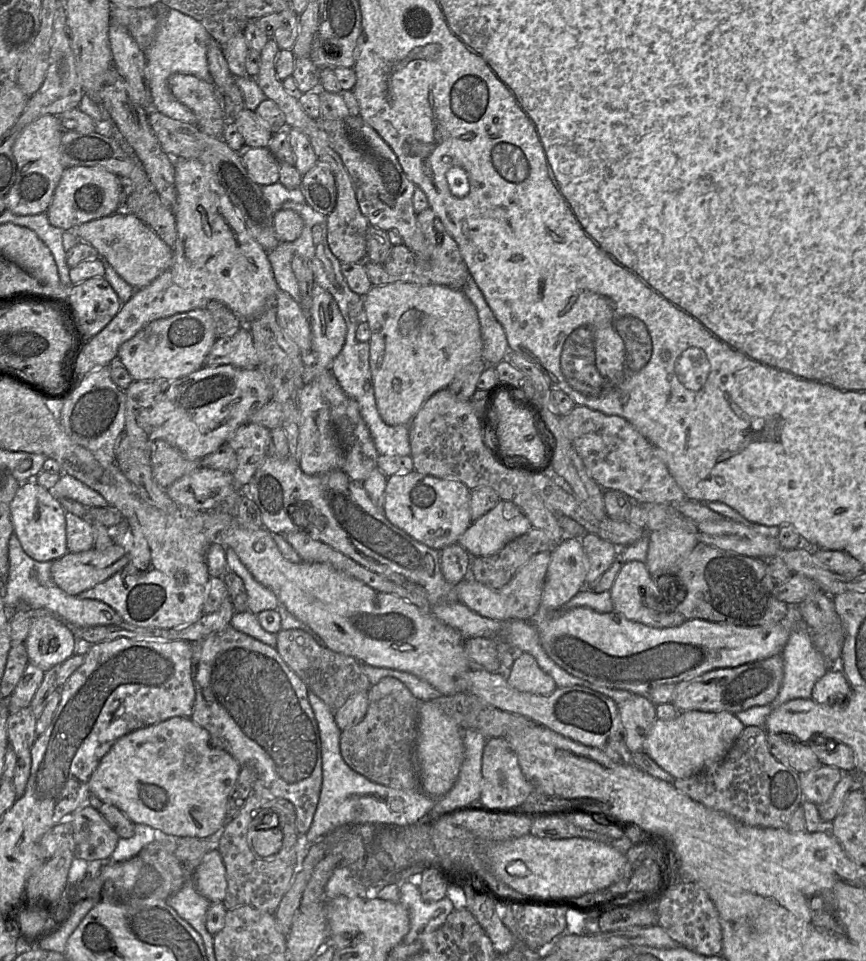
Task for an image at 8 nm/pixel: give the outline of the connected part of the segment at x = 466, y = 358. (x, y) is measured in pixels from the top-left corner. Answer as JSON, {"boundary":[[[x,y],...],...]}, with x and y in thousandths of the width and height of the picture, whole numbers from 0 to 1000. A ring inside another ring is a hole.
{"boundary":[[[469,293],[430,298],[419,313],[427,343],[426,380],[436,430],[449,443],[471,442],[501,409],[515,404],[531,385],[557,371],[551,323],[533,302]]]}

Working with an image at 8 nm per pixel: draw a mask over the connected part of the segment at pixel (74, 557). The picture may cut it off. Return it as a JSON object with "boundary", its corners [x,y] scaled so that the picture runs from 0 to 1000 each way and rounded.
{"boundary":[[[129,566],[119,573],[109,570],[77,575],[61,584],[59,600],[76,618],[90,620],[140,594],[148,586],[148,568]]]}

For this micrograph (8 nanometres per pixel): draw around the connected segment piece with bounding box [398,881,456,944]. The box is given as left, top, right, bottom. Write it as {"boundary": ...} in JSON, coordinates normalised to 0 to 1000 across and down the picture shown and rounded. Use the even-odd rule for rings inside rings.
{"boundary":[[[469,917],[460,923],[462,939],[470,946],[473,956],[473,967],[464,982],[487,979],[490,974],[512,964],[517,953],[527,947],[516,931],[503,939],[492,939],[487,935],[480,920]]]}

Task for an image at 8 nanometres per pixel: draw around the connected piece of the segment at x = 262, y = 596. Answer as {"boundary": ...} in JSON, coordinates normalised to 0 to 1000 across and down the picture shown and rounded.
{"boundary":[[[260,570],[263,594],[273,597],[281,606],[285,617],[285,636],[297,640],[306,635],[320,635],[322,625],[318,618],[300,608],[279,587],[270,572]]]}

